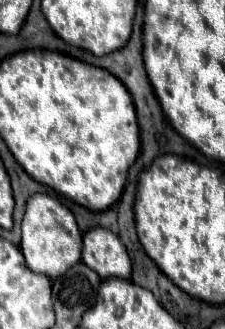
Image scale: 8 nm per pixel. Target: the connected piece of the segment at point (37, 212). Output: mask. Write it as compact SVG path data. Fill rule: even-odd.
M35 193L27 201L27 209L23 217L21 251L31 271L43 273L51 279L63 275L67 267L73 267L75 263L81 261L81 231L77 227L73 213L65 205L61 205L57 199L45 193Z

